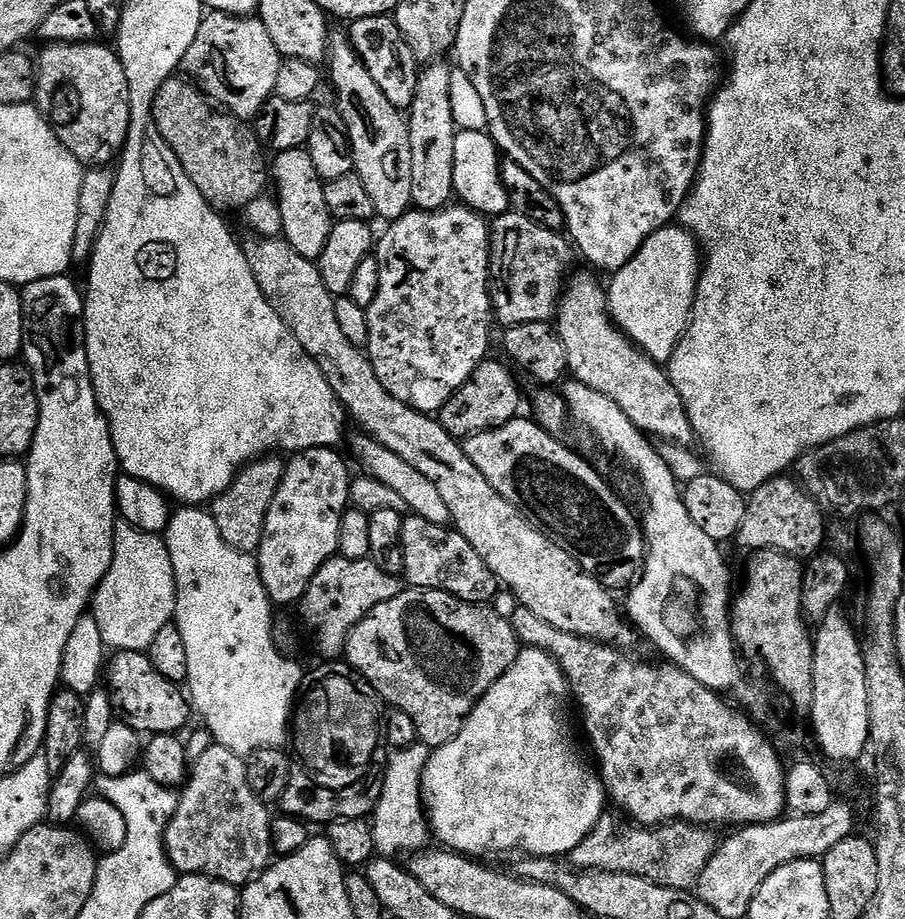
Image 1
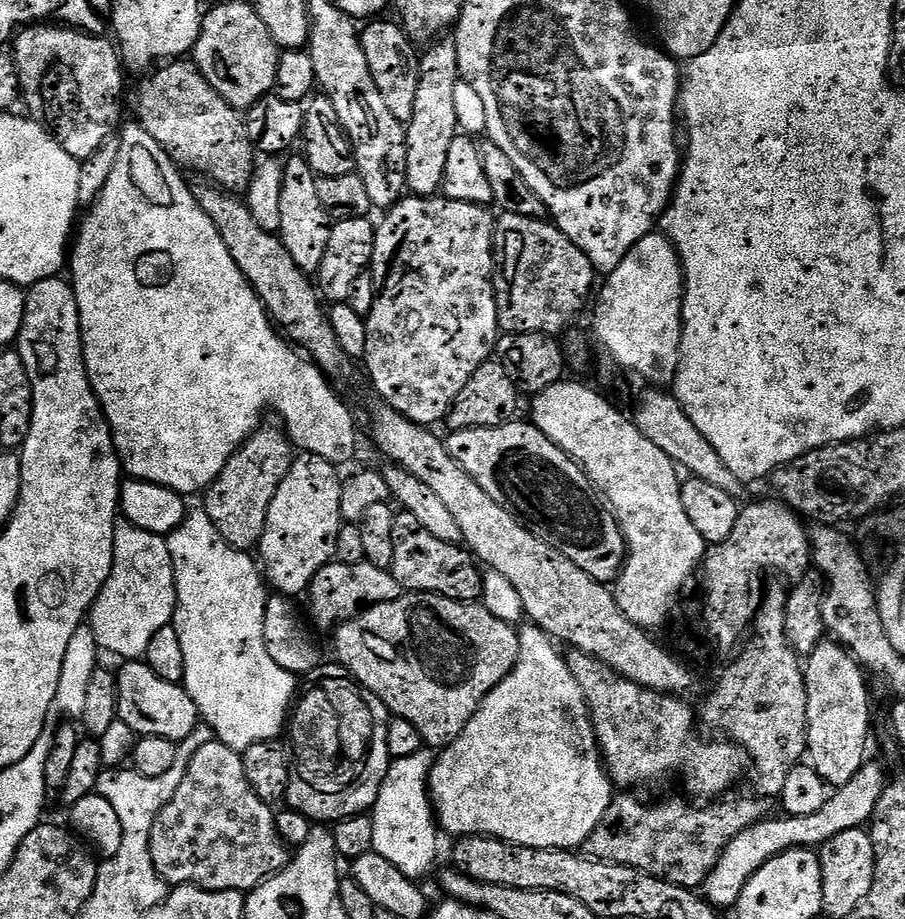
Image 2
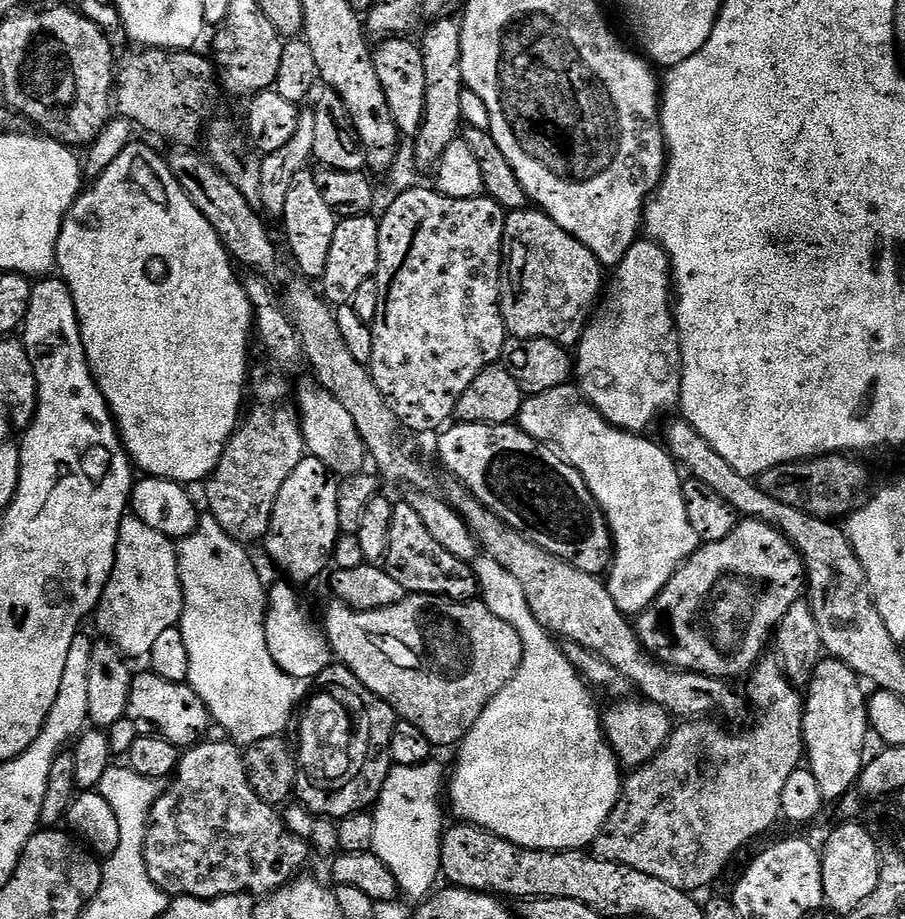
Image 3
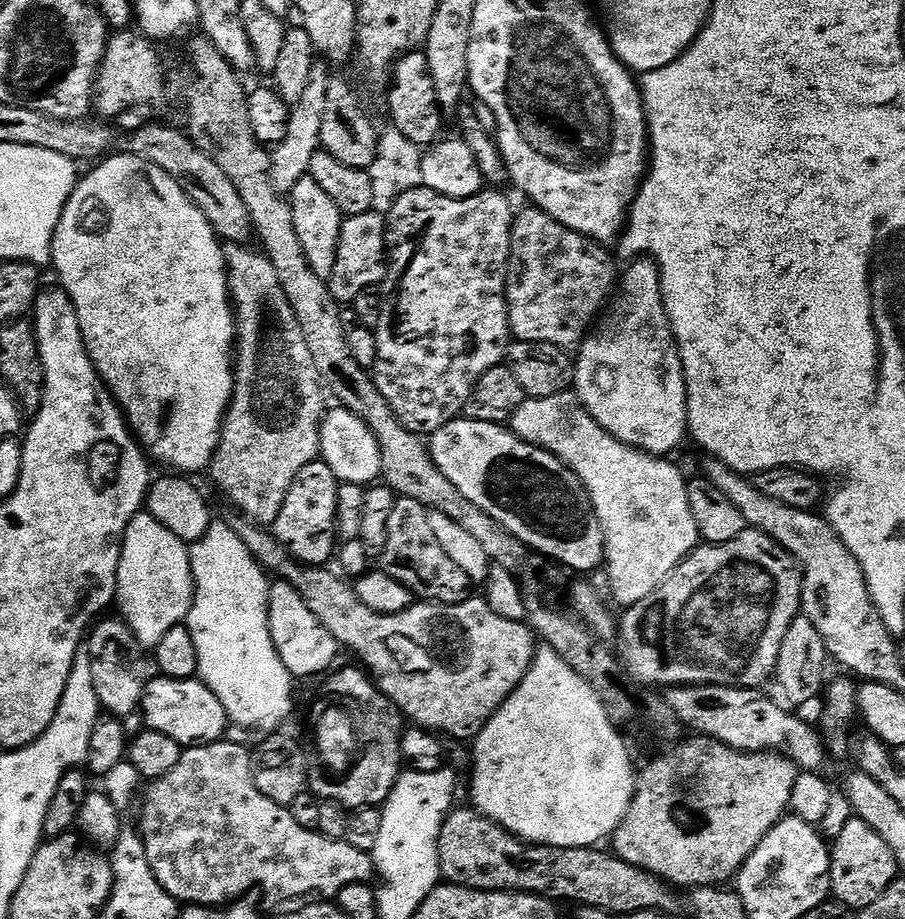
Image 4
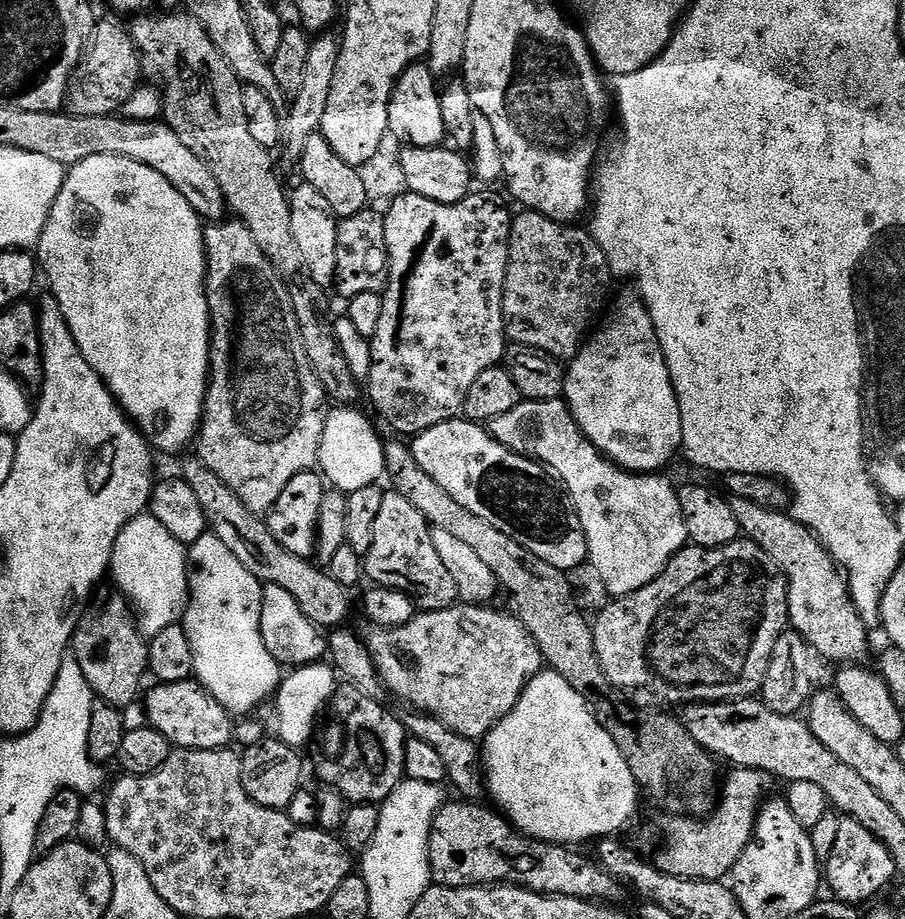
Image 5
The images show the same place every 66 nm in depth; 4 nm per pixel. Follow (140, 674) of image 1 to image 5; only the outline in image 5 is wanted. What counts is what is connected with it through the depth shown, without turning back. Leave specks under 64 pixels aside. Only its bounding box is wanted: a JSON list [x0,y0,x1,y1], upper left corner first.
[143,680,234,750]

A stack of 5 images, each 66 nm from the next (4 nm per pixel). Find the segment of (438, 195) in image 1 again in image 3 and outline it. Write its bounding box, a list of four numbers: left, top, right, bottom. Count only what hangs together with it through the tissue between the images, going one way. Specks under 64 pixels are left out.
[412,14,465,169]

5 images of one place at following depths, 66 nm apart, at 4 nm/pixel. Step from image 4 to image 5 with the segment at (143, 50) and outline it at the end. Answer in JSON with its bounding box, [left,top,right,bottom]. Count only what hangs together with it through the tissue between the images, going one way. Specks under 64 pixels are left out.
[67,19,142,116]

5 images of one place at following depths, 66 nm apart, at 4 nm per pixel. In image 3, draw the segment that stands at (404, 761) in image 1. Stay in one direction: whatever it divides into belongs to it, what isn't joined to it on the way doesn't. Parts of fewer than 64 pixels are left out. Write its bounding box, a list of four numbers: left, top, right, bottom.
[372,758,446,902]

